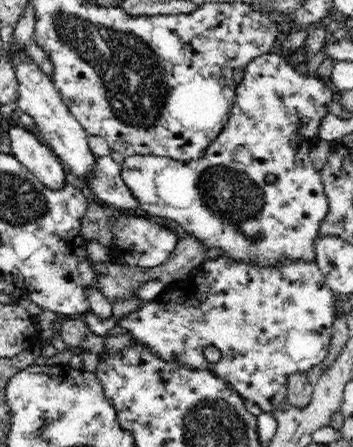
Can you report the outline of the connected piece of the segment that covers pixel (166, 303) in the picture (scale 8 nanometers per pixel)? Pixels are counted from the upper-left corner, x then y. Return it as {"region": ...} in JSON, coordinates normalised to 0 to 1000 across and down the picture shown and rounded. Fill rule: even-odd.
{"region":[[[592,573],[479,651],[436,671],[411,673],[385,696],[340,714],[320,705],[283,714],[258,691],[227,711],[258,745],[272,749],[300,752],[312,736],[346,732],[371,745],[380,761],[419,770],[462,803],[504,805],[510,814],[550,823],[586,823],[652,857],[691,895],[708,895],[745,922],[771,926],[790,908],[813,904],[813,848],[822,839],[873,832],[892,817],[907,817],[924,799],[946,740],[941,723],[952,689],[949,653],[921,631],[918,613],[895,588],[836,586],[759,604],[742,595],[669,588],[632,573]],[[504,640],[530,640],[544,655],[499,653]],[[595,774],[620,781],[623,808],[601,812],[586,805],[584,781]]]}

